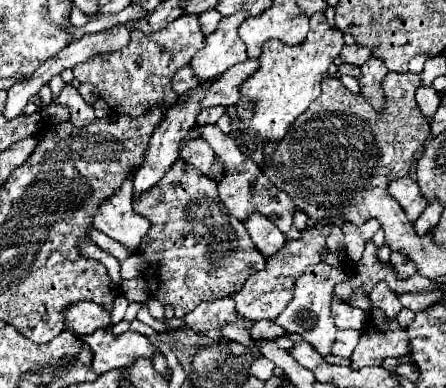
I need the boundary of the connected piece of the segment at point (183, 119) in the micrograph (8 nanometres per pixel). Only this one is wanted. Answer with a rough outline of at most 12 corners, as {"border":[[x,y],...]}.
{"border":[[200,92],[174,104],[152,134],[134,196],[150,190],[178,160],[180,142],[196,124]]}

